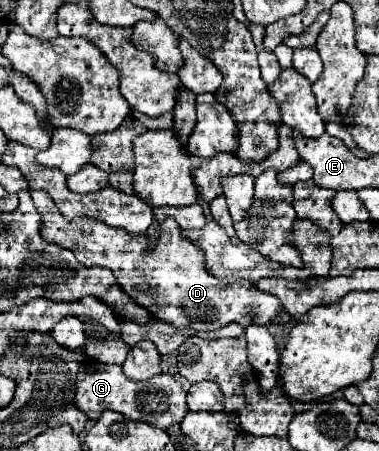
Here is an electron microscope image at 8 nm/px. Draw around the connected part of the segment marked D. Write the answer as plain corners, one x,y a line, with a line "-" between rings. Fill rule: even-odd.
32,190
32,200
34,200
34,206
42,218
42,238
44,240
50,240
50,242
56,242
58,246
62,248
68,248
74,252
76,260
86,266
86,268
92,268
92,266
100,266
100,268
110,268
116,276
116,280
122,284
120,288
140,306
144,308
156,308
156,316
154,318
160,318
168,324
174,324
176,328
184,328
188,324
194,324
194,322
204,322
204,332
212,332
212,330
220,330
222,326
226,324
240,324
240,326
250,326
250,324
260,324
260,326
270,326
274,322
274,318
284,312
282,308
282,302
266,292
258,292
258,288
254,288
250,282
242,280
242,282
232,282
228,284
226,280
220,280
220,278
214,278
206,272
204,268
204,256
202,252
188,240
182,240
180,236
180,226
176,220
168,218
164,224
162,224
162,236
156,244
154,250
148,250
146,252
146,236
130,236
126,234
124,230
120,228
110,228
94,218
78,218
78,220
66,220
64,216
60,216
58,208
52,204
50,196
42,190

